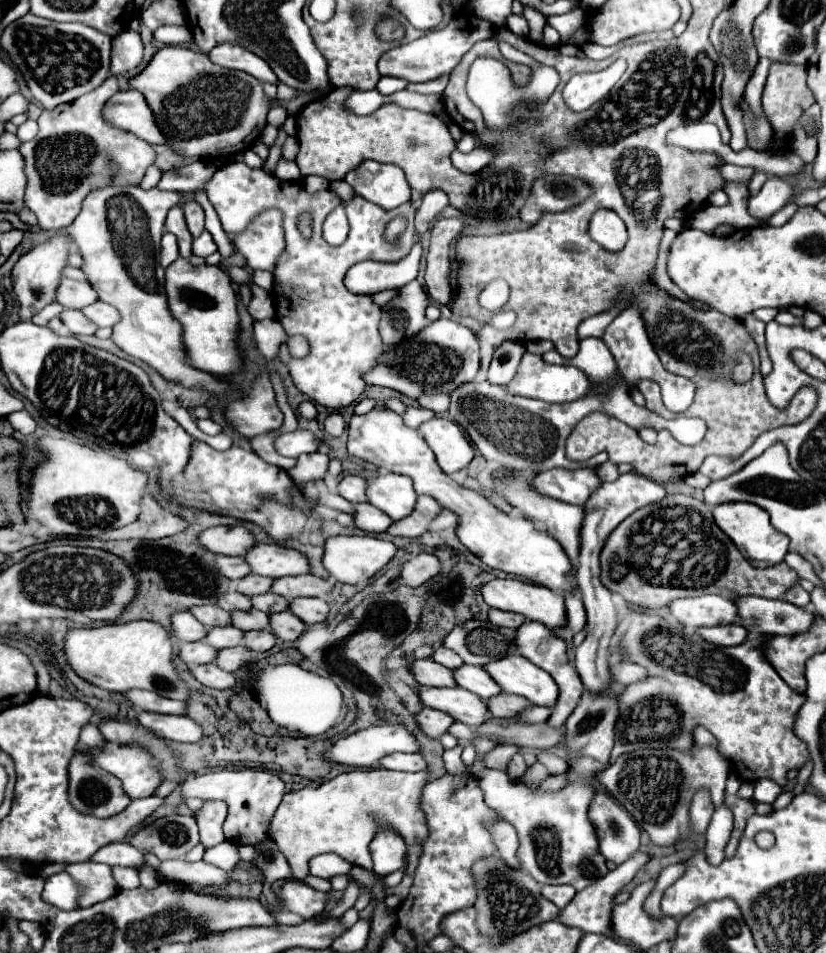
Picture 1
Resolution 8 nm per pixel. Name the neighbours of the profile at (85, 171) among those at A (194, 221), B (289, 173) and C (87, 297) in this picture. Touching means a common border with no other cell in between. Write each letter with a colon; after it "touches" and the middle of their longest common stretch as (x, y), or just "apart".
A: apart
B: apart
C: apart

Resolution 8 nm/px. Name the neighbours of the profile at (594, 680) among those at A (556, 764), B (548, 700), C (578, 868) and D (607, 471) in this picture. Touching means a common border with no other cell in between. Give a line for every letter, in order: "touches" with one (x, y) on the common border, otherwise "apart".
A: apart
B: apart
C: touches (597, 695)
D: touches (611, 481)

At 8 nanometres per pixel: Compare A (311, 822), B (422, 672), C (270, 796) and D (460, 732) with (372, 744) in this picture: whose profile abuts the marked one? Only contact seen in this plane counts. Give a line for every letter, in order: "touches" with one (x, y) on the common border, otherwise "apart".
A: touches (366, 768)
B: apart
C: apart
D: apart

